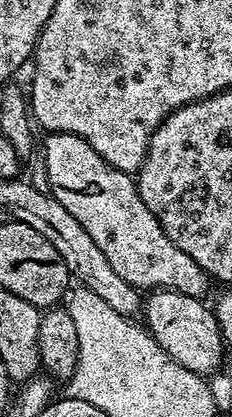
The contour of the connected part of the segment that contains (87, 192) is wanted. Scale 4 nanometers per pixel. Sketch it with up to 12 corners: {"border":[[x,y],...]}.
{"border":[[45,134],[48,191],[144,293],[213,280],[166,237],[135,178]]}

